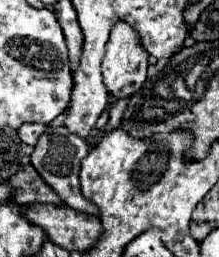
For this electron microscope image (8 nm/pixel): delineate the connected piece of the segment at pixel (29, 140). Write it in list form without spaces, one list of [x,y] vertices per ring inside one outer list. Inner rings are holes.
[[[23,125],[23,129],[19,129],[19,139],[33,147],[43,131],[45,131],[45,125]]]

